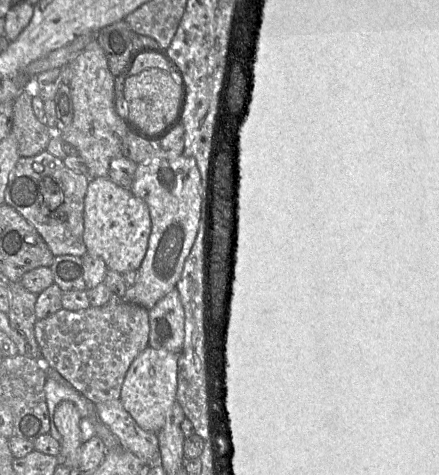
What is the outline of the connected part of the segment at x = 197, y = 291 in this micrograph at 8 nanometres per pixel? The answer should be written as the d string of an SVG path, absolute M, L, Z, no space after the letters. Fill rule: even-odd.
M200 219L195 241L176 284L184 310L184 343L182 350L177 355L176 403L182 408L185 419L192 423L195 435L208 441L209 426L203 345L203 235L204 221Z

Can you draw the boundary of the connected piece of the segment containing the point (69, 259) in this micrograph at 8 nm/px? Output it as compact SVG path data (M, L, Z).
M73 255L56 256L50 267L54 283L59 286L62 292L86 291L82 257Z

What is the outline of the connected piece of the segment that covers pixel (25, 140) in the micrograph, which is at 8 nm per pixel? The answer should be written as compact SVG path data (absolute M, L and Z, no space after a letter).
M26 89L13 100L13 120L11 133L15 136L20 157L32 157L46 150L49 140L54 132L35 116L32 108L34 92Z

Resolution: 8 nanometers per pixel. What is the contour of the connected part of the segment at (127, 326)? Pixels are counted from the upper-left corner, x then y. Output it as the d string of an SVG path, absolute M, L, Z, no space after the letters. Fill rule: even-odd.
M114 300L102 307L88 307L79 311L62 308L47 318L37 320L34 333L42 354L41 363L46 368L56 370L93 404L103 403L120 398L121 387L130 364L148 347L148 310L123 300Z

